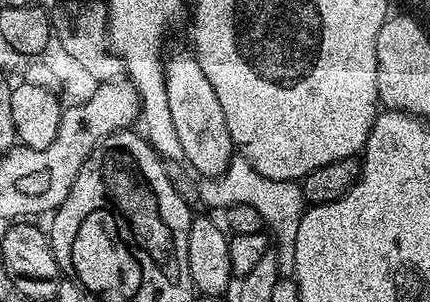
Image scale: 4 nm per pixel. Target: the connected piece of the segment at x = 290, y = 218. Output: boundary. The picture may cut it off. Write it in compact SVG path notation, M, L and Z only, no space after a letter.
M235 156L230 159L224 173L216 178L203 181L201 184L203 185L202 198L210 206L229 208L249 204L251 208L256 208L256 212L260 212L263 223L274 229L272 238L280 251L281 265L286 268L293 267L296 252L296 228L300 228L300 219L302 219L304 209L302 187L297 181L277 182L260 176L260 172L256 172L256 168L252 168L252 164L248 164L246 158Z

